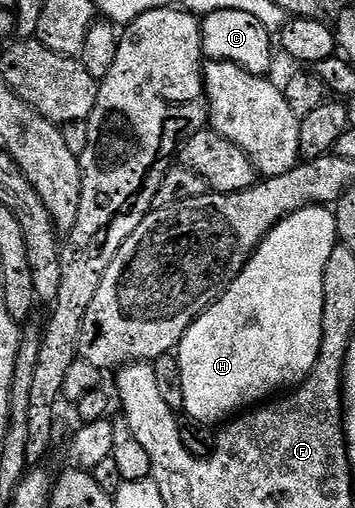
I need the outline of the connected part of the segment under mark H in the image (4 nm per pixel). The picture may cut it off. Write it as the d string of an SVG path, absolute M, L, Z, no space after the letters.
M331 207L292 212L269 230L224 295L188 327L174 357L180 366L185 399L182 412L189 421L216 426L304 383L322 346L322 270L337 243L336 213Z

